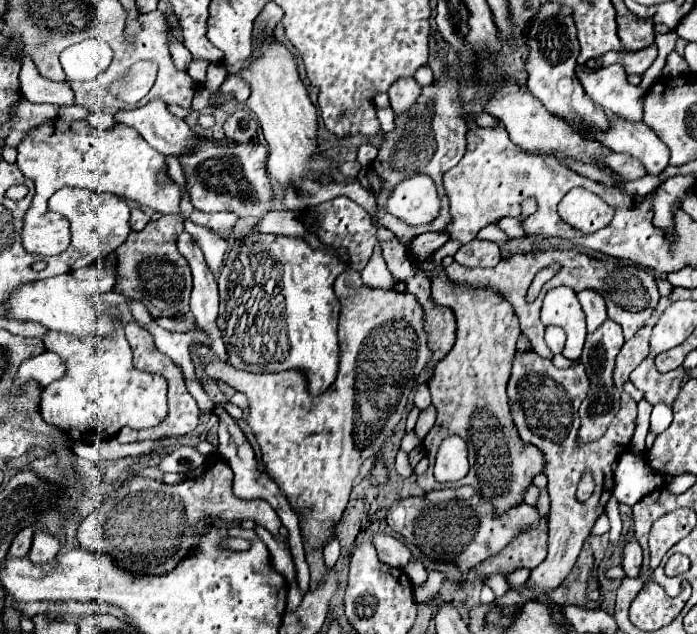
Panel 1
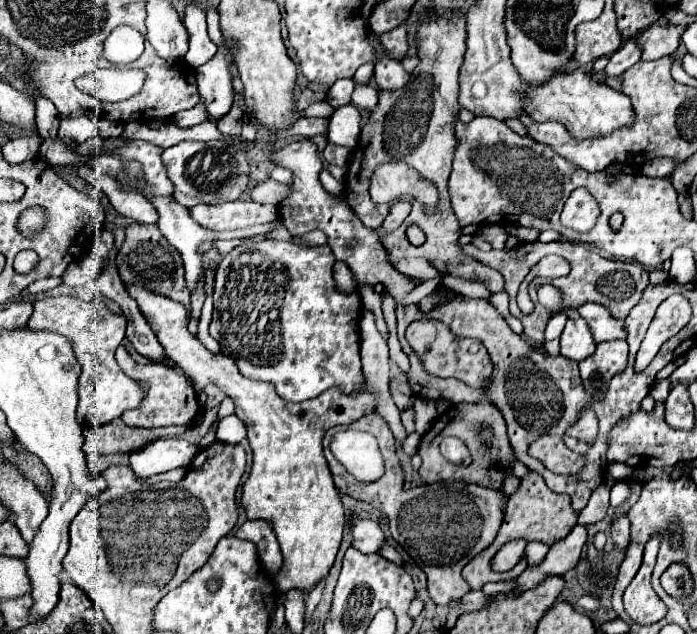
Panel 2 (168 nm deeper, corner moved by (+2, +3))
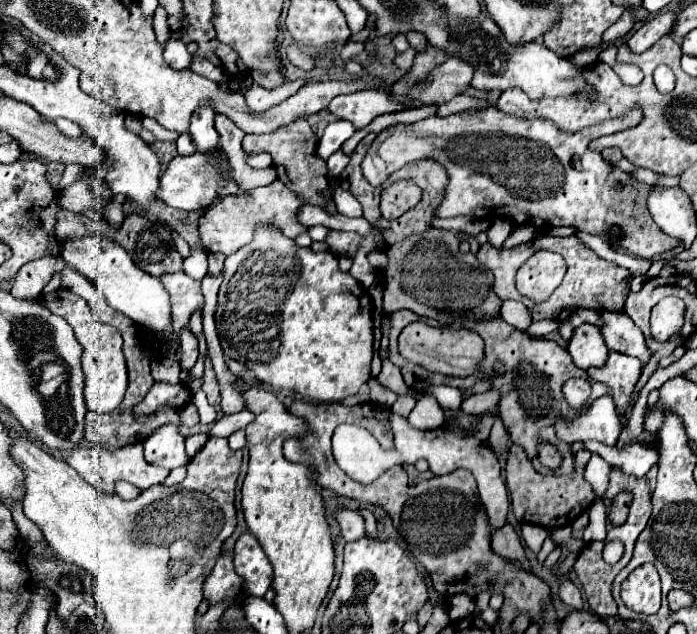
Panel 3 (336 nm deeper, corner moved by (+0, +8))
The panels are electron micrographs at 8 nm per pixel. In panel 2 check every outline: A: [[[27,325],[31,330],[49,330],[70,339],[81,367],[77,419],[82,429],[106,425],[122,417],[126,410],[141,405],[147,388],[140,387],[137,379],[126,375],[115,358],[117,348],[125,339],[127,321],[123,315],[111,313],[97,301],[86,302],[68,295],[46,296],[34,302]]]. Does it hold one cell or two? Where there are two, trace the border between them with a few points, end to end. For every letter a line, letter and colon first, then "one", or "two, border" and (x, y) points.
A: one

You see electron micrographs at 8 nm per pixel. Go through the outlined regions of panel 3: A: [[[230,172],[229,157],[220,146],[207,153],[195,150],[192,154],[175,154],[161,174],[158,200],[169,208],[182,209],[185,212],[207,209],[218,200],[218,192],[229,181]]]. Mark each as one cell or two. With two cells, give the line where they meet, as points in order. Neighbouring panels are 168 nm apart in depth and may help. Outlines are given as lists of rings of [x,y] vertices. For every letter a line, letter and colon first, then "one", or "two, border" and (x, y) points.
A: one

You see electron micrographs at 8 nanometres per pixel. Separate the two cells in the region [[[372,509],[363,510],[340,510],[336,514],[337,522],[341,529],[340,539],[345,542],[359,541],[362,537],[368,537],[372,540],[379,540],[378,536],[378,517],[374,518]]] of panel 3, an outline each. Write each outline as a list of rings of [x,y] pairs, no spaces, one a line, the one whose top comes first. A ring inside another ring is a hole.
[[[364,508],[363,510],[360,510],[360,513],[363,513],[366,523],[365,537],[371,538],[372,540],[379,540],[377,525],[378,517],[376,516],[374,518],[374,515],[372,515],[370,512],[372,512],[372,509],[370,508]]]
[[[340,510],[336,518],[341,529],[340,539],[345,542],[359,541],[366,535],[366,523],[360,510]]]

